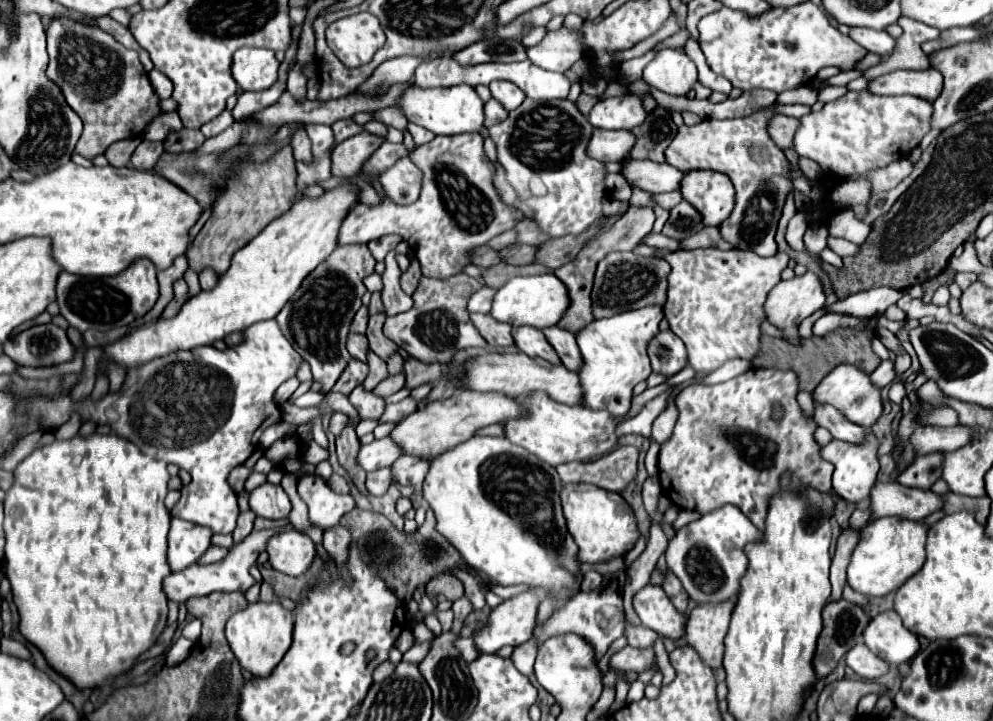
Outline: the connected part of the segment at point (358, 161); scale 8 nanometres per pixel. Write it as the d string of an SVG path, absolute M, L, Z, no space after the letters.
M355 134L347 140L343 140L333 152L331 152L331 174L351 178L355 176L361 166L367 162L367 158L383 144L381 136L375 134Z

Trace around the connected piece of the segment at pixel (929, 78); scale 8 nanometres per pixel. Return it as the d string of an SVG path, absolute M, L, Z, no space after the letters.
M935 68L927 70L893 70L879 78L869 80L873 94L911 94L917 98L937 100L943 90L943 76Z

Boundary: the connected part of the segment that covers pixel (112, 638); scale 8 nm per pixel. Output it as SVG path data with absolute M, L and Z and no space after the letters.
M115 434L101 436L73 436L71 440L55 440L47 446L33 450L19 466L13 470L13 486L7 490L5 496L5 558L7 558L7 578L11 582L13 600L19 608L21 634L33 642L47 658L47 662L67 676L77 688L93 688L101 686L103 682L127 672L143 650L151 648L157 636L163 632L167 622L167 596L163 592L163 578L171 574L167 566L167 532L169 532L169 510L165 508L165 496L169 492L169 472L165 462L155 462L153 458L141 454L141 450Z

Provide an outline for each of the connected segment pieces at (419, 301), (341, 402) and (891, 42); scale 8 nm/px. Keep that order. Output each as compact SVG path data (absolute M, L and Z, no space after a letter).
M457 274L447 280L421 278L413 294L413 302L415 302L413 308L403 314L389 316L383 326L383 332L399 348L403 348L407 354L415 358L421 358L423 362L449 364L457 350L487 346L483 344L483 336L475 330L467 312L467 300L479 288L481 288L481 282L465 274Z
M331 390L331 392L325 394L325 398L327 398L327 402L329 402L329 406L331 406L333 410L339 410L339 412L347 414L349 418L355 420L355 424L359 422L359 414L353 410L353 406L351 406L351 402L347 400L345 394L339 394L339 392L333 392L333 390Z
M851 28L849 36L861 44L867 52L879 54L887 58L895 50L895 38L889 36L885 30L873 30L873 28Z

